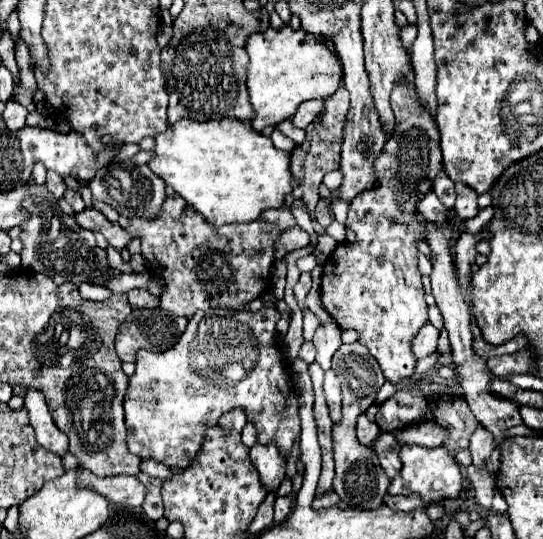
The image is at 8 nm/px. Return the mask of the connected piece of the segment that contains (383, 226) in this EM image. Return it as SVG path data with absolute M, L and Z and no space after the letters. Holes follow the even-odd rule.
M400 79L394 83L390 95L392 111L396 115L396 127L392 135L386 139L382 153L374 159L376 185L368 191L362 191L348 209L346 227L354 231L356 239L340 243L334 253L324 263L322 275L322 305L340 325L340 329L358 331L358 343L368 347L370 355L376 357L384 377L392 383L406 379L414 373L416 357L412 357L410 341L420 331L422 325L428 323L428 305L424 301L422 275L418 271L418 243L424 239L424 225L420 223L416 203L432 191L436 175L442 171L440 161L440 133L436 129L432 113L424 107L418 91L410 81ZM378 259L384 259L380 263Z

